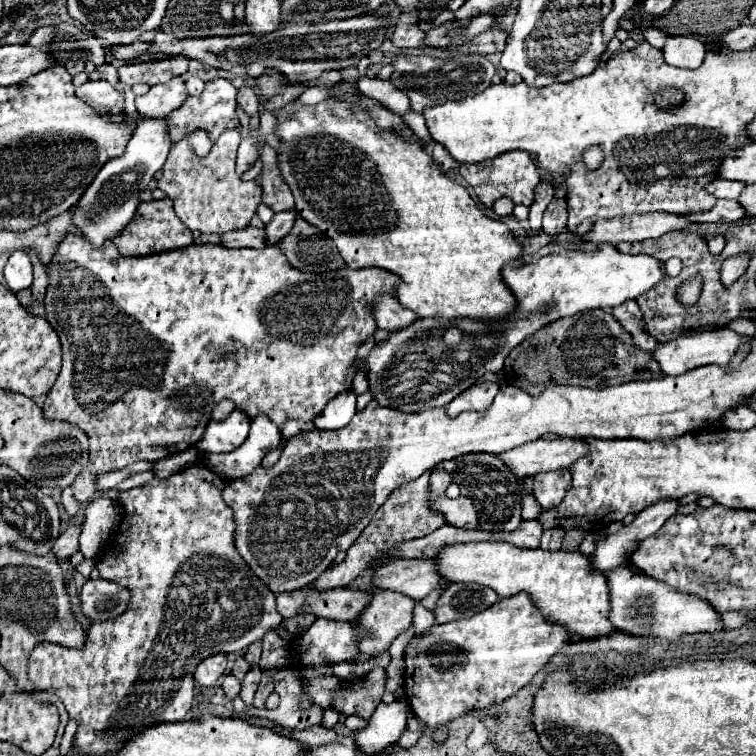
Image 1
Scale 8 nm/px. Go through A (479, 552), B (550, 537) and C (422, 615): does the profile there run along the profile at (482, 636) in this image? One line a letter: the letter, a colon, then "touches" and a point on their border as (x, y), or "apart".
A: touches (540, 611)
B: apart
C: touches (425, 631)

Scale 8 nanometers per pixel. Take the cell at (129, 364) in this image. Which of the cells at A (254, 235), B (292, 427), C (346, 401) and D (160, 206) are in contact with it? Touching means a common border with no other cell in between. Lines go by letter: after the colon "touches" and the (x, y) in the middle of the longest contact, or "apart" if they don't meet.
A: touches (244, 247)
B: touches (296, 421)
C: touches (329, 402)
D: touches (148, 254)

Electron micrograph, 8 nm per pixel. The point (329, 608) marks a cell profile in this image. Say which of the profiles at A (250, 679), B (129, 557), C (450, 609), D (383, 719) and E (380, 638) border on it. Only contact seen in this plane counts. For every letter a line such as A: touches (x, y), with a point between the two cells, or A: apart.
A: apart
B: touches (276, 607)
C: apart
D: apart
E: touches (366, 608)

